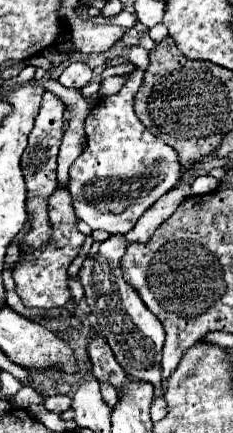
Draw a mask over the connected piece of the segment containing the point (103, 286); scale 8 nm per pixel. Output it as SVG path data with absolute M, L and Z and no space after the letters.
M109 236L93 258L87 258L79 270L79 278L85 290L85 300L91 306L97 322L101 324L103 336L111 346L117 362L131 380L149 380L151 386L161 390L161 348L165 342L165 332L155 314L139 300L139 294L123 280L119 260L125 254L125 236Z

